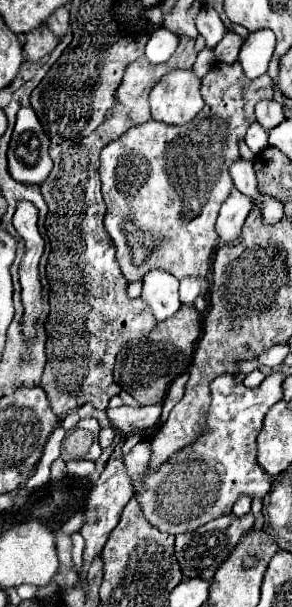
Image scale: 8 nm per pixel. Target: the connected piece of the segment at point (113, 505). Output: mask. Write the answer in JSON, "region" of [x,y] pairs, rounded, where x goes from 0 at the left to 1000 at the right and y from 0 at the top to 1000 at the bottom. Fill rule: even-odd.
{"region":[[[414,731],[387,741],[380,755],[366,758],[366,768],[360,774],[346,778],[339,791],[325,794],[325,801],[312,804],[305,811],[305,820],[298,820],[298,834],[291,834],[291,863],[284,870],[271,873],[277,883],[291,886],[291,909],[284,909],[284,932],[277,932],[277,946],[271,946],[271,956],[291,959],[291,949],[298,949],[298,936],[312,932],[318,919],[332,919],[380,880],[380,873],[401,867],[408,860],[408,850],[414,850],[414,840],[428,837],[428,830],[449,824],[455,817],[455,801],[449,801],[449,791],[428,778],[428,768],[421,768],[421,748],[414,748]]]}

